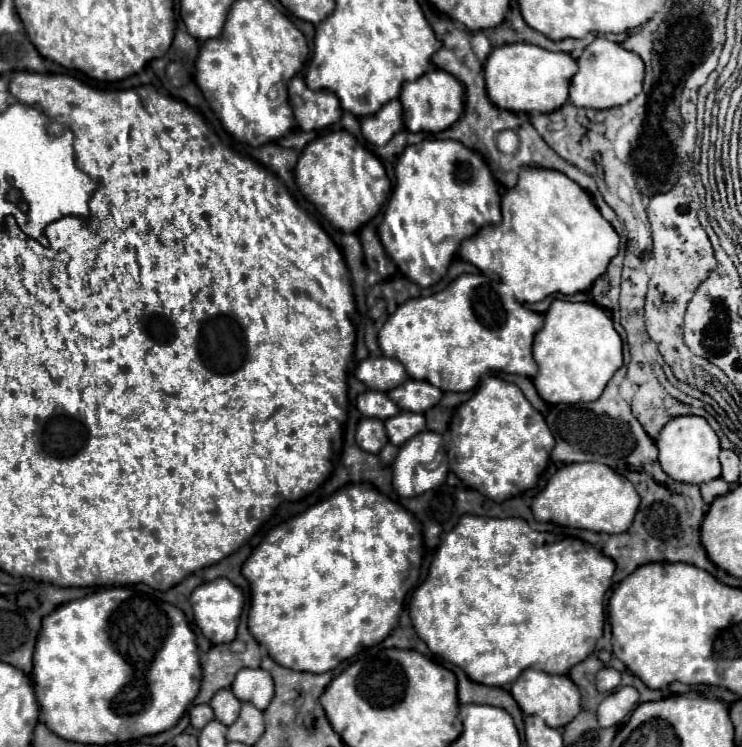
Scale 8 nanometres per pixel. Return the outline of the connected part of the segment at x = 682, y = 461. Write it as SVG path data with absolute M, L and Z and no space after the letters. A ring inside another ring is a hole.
M679 416L667 422L667 426L661 430L657 438L657 448L659 448L659 464L663 472L671 476L675 482L703 484L721 476L719 438L709 426L709 422L701 416Z

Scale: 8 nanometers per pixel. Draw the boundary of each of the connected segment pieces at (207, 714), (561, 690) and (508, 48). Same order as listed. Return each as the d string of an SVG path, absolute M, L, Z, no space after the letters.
M199 704L199 706L191 706L189 710L189 718L191 718L191 724L193 728L201 730L207 722L213 720L213 710L209 704Z
M527 668L515 680L511 688L511 696L515 698L523 714L541 716L551 728L563 728L567 722L571 722L571 718L575 718L581 712L581 694L569 676L551 676L547 672Z
M503 44L493 48L485 62L487 96L501 110L547 114L565 104L575 70L577 62L565 52L549 52L531 44Z

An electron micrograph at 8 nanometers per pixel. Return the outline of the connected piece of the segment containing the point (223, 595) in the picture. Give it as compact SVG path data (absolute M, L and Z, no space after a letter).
M227 578L203 582L193 590L189 598L193 606L195 624L203 636L213 644L225 644L235 640L239 616L243 610L241 590Z

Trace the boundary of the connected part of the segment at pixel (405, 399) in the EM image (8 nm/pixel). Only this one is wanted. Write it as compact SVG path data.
M407 380L403 386L397 386L395 390L389 390L387 396L401 408L409 412L427 412L441 400L441 390L431 386L429 382L419 380Z

